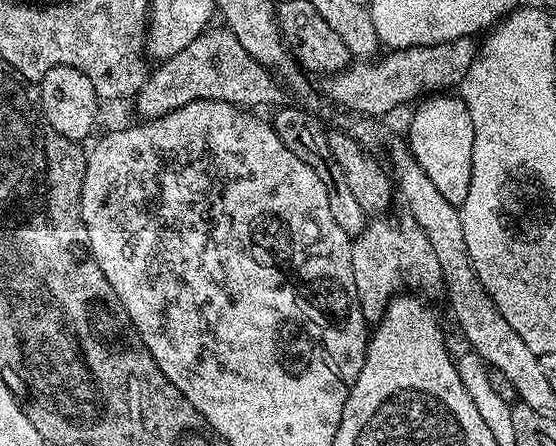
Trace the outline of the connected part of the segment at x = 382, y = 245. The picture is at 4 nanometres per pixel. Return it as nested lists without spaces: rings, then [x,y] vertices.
[[[412,216],[404,217],[393,218],[390,222],[370,221],[373,223],[358,238],[356,235],[352,239],[351,272],[355,272],[355,292],[366,323],[380,322],[389,303],[404,291],[401,290],[404,286],[409,289],[406,291],[422,295],[440,295],[444,291],[445,277],[431,248],[431,240],[427,240],[423,228],[419,228]]]

